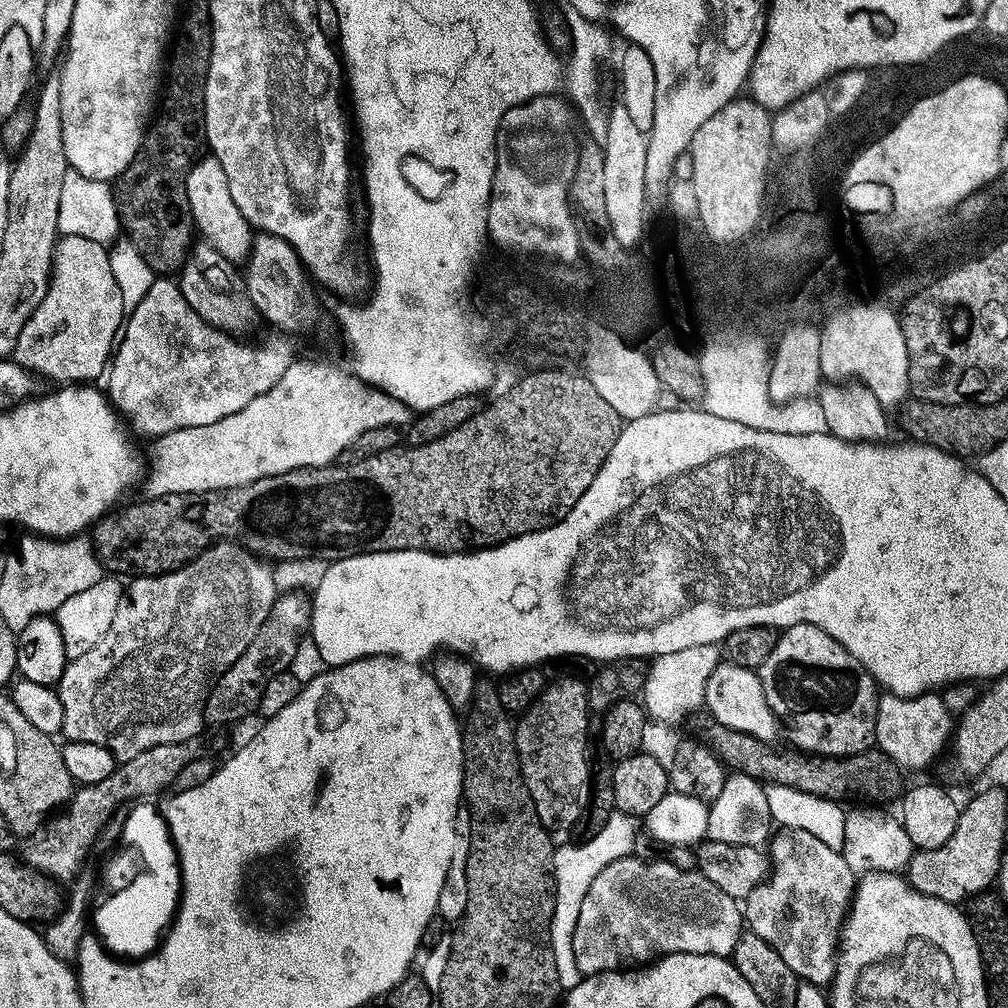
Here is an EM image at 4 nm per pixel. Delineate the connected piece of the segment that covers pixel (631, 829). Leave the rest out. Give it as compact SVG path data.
M612 811L603 821L600 830L586 842L580 844L557 845L552 853L552 876L555 882L555 908L551 920L551 948L555 962L560 960L560 948L556 946L556 936L568 936L568 952L573 950L573 932L577 925L578 911L590 884L610 862L618 861L635 851L638 843L635 821L622 812Z

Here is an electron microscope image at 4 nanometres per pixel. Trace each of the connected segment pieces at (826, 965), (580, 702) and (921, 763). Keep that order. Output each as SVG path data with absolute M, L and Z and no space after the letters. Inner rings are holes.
M795 826L777 829L768 842L769 874L745 897L742 918L749 931L774 947L782 962L794 971L797 979L816 987L831 985L836 974L839 934L851 907L856 874L850 870L841 851L832 849L806 829Z
M562 678L556 682L551 681L543 693L533 701L526 711L519 715L515 723L515 748L519 754L520 773L526 782L530 796L534 800L535 810L539 821L549 832L564 830L576 823L580 810L580 796L586 778L590 776L590 764L585 760L586 744L588 742L588 687L582 679Z
M932 690L921 691L918 696L894 696L884 694L876 701L876 743L875 747L884 752L892 763L904 768L924 768L931 760L940 756L940 751L949 747L953 737L954 716L944 705L943 695Z

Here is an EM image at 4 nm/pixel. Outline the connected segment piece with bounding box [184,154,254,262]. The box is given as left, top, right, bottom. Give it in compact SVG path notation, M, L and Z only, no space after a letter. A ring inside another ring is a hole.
M205 155L193 164L184 177L184 193L195 231L204 235L201 236L203 243L214 246L214 250L218 250L218 254L222 254L227 260L247 261L252 251L254 230L242 210L238 210L238 205L234 203L230 186L226 182L226 170L222 170L215 156Z

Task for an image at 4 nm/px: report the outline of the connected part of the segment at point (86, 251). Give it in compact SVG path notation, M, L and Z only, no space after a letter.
M61 235L56 241L46 298L22 328L11 359L41 377L60 380L56 382L84 382L88 364L107 365L114 352L115 335L126 320L122 290L110 266L107 247Z

